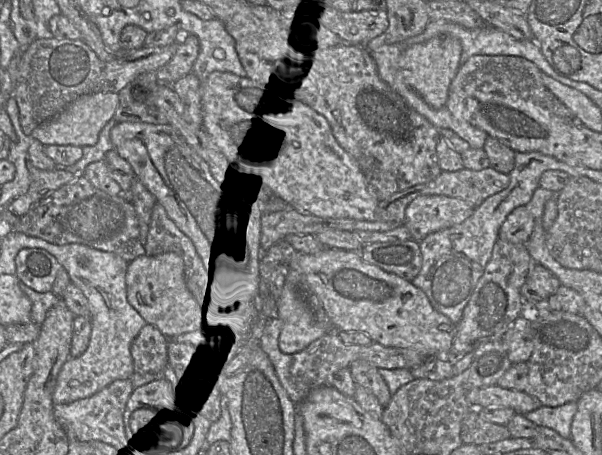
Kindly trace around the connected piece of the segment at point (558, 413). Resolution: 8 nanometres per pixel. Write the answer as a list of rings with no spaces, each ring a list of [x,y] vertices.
[[[569,402],[557,407],[542,405],[538,409],[524,414],[524,416],[535,423],[556,431],[564,438],[571,437],[571,424],[577,412],[577,403]]]

